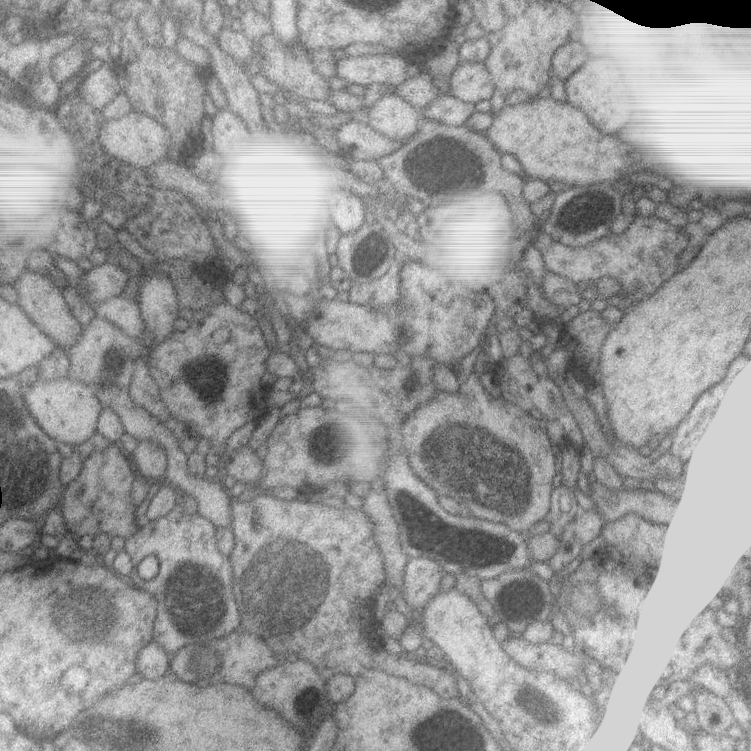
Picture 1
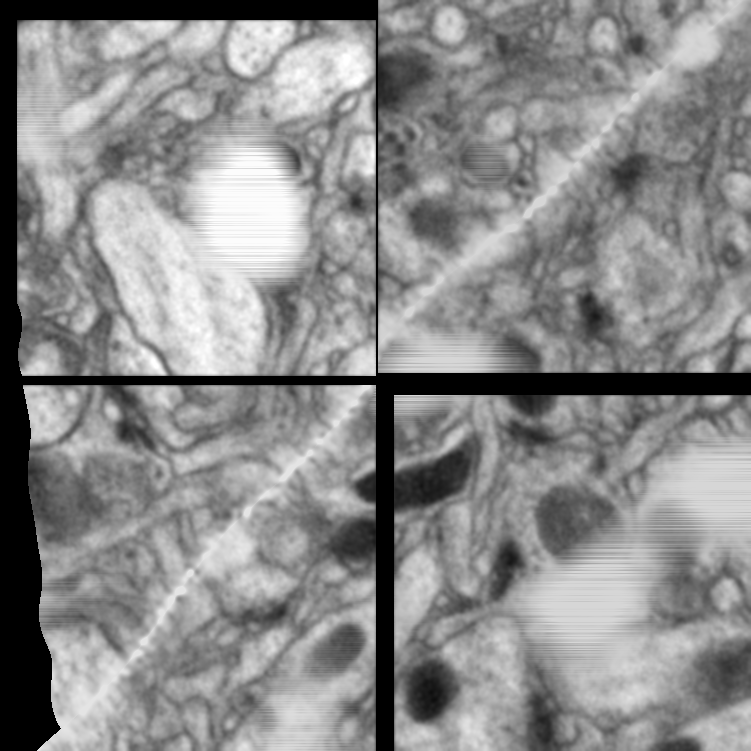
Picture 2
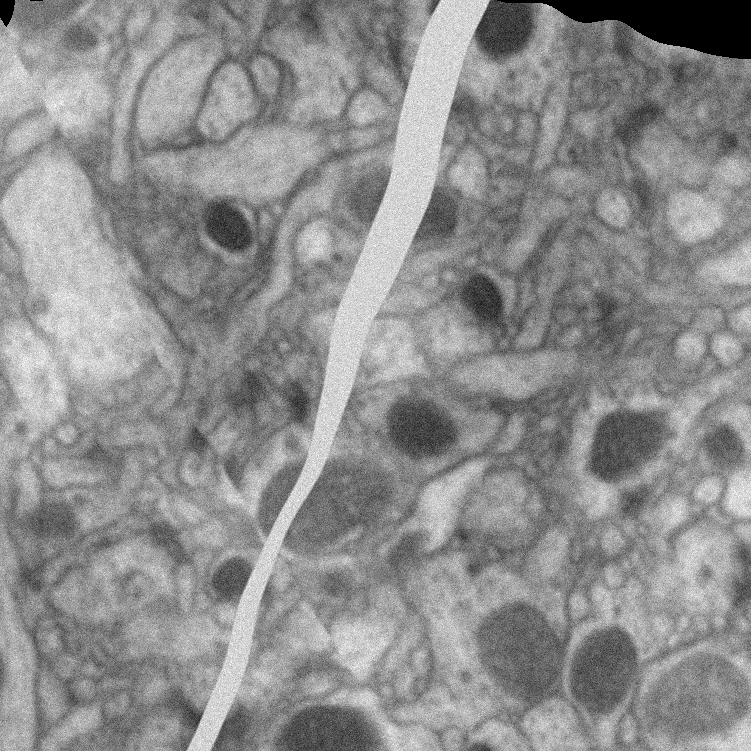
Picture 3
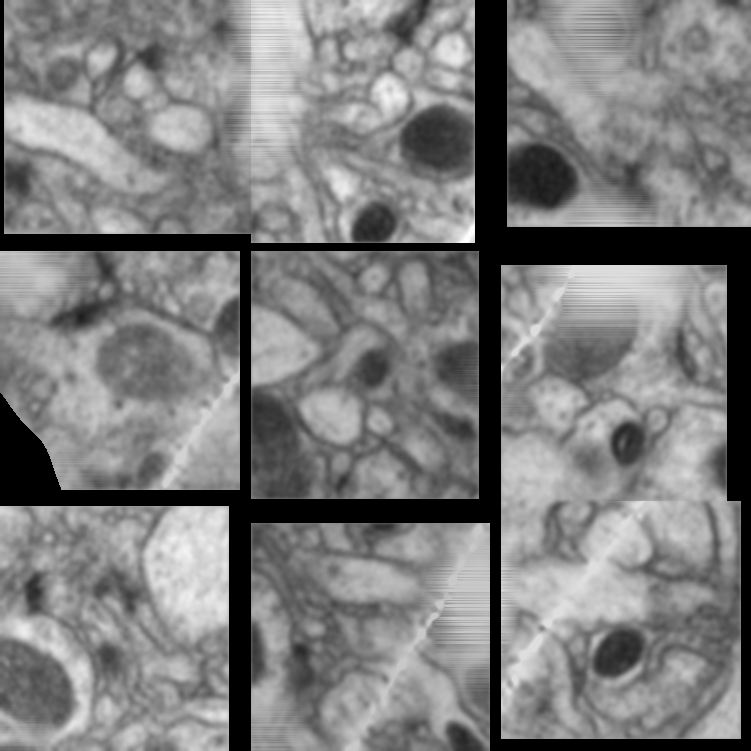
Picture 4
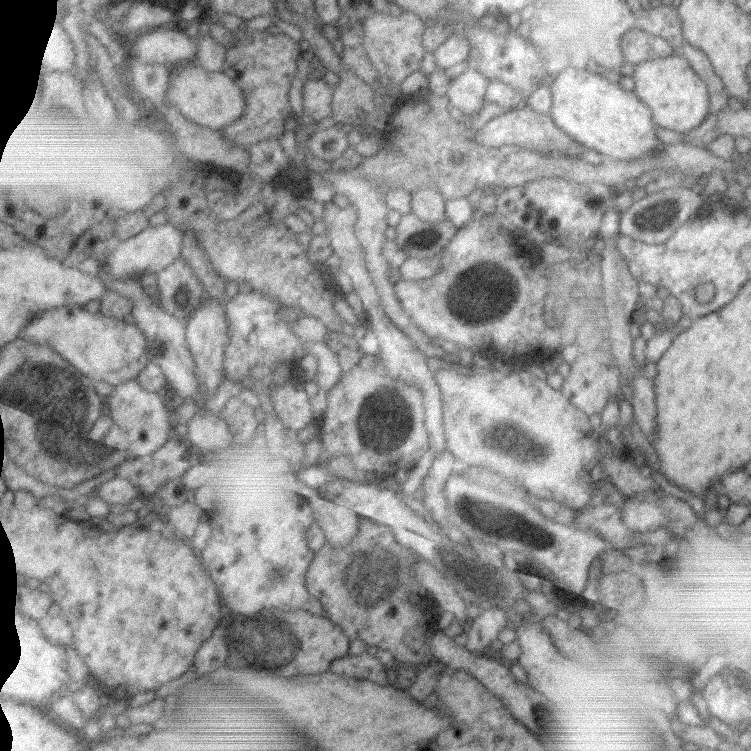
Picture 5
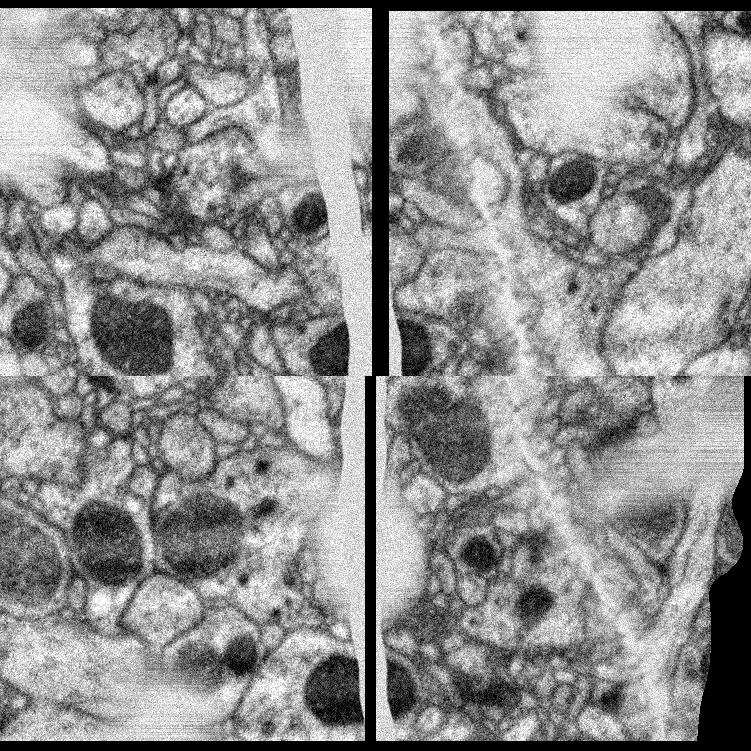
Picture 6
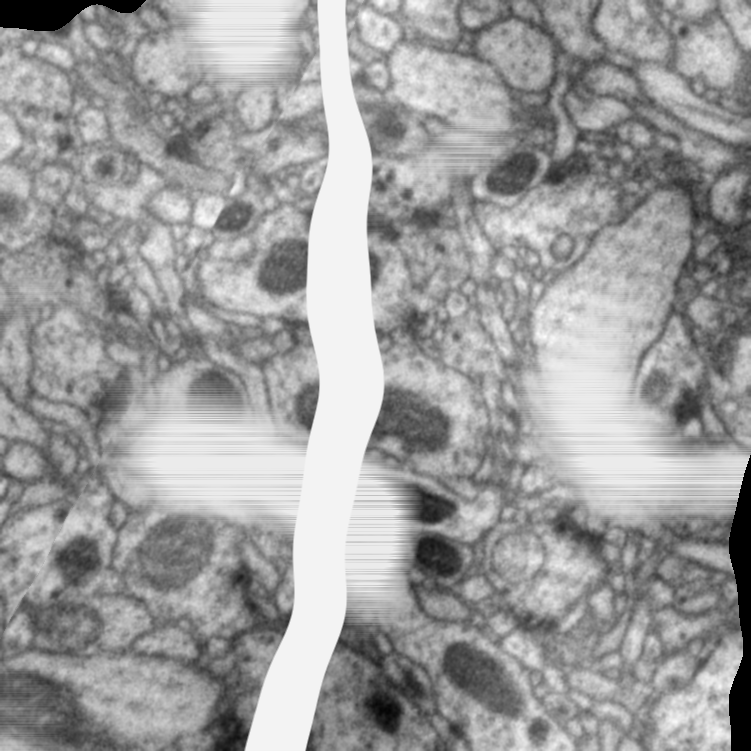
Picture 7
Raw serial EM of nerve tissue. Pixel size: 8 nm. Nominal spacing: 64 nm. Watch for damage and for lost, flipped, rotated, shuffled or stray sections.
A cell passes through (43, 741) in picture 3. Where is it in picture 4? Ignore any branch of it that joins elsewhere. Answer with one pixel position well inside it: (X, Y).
(750, 174)

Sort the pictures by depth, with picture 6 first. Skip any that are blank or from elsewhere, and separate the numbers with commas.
6, 3, 4, 1, 2, 7, 5

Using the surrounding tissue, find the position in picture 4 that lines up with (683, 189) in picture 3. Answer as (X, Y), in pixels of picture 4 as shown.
(194, 103)

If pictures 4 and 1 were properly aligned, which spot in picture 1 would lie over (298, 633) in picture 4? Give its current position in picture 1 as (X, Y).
(270, 372)

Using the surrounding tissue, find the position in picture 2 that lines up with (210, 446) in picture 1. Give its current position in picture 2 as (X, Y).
(635, 359)

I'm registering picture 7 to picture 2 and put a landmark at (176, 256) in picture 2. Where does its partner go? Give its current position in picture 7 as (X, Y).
(613, 263)

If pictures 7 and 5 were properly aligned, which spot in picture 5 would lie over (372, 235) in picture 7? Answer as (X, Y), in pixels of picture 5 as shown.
(511, 260)

